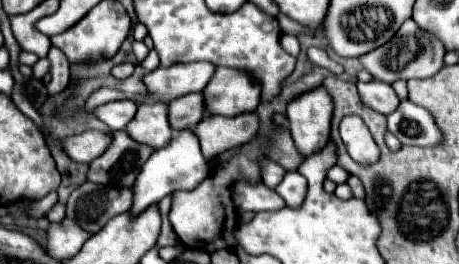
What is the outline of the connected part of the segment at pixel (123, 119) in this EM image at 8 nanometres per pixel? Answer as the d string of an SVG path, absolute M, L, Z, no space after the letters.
M107 102L99 108L95 108L95 114L99 120L103 120L113 132L115 130L125 130L125 126L135 118L137 104L135 102Z

